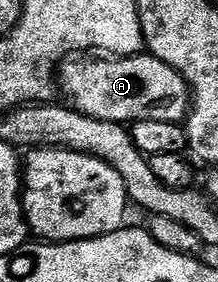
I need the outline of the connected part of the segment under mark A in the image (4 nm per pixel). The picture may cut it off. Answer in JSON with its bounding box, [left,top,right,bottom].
[58,51,190,123]

